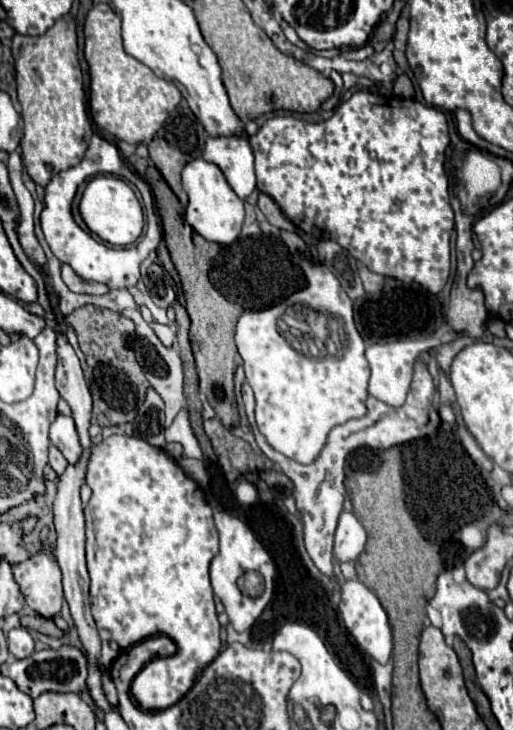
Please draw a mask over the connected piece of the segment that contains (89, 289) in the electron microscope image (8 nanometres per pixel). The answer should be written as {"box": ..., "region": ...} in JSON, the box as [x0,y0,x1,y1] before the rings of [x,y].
{"box":[61,263,109,295],"region":[[[66,263],[61,264],[61,277],[67,287],[74,293],[91,295],[109,293],[109,288],[105,284],[84,281]]]}

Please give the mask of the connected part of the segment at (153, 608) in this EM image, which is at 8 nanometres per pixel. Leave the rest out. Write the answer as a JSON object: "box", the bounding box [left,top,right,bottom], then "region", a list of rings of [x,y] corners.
{"box":[83,435,221,709],"region":[[[111,435],[111,437],[103,439],[101,443],[97,443],[91,449],[91,455],[89,455],[89,461],[87,461],[87,475],[85,477],[87,477],[89,487],[93,489],[93,497],[89,499],[89,502],[83,508],[86,535],[85,556],[90,576],[89,596],[93,619],[97,623],[101,641],[107,643],[107,647],[109,647],[109,639],[117,641],[119,647],[127,649],[127,647],[143,641],[145,637],[163,635],[163,633],[177,643],[177,647],[179,647],[177,653],[170,657],[160,657],[151,660],[151,665],[145,665],[143,671],[135,677],[135,681],[131,685],[131,696],[135,701],[139,701],[139,705],[143,705],[143,709],[167,709],[167,705],[175,705],[175,701],[179,701],[195,685],[199,673],[217,657],[217,653],[221,649],[221,625],[218,621],[217,613],[215,613],[213,589],[211,589],[211,583],[209,583],[209,563],[211,563],[211,557],[215,557],[215,553],[219,551],[219,539],[217,539],[217,529],[215,529],[215,523],[213,523],[213,511],[205,503],[203,493],[197,487],[197,483],[191,477],[187,477],[183,473],[183,469],[163,449],[153,447],[153,445],[149,445],[145,441],[139,441],[139,439],[125,437],[125,435]]]}

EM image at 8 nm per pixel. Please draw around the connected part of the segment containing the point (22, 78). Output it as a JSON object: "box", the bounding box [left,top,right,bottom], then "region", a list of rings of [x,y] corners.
{"box":[13,15,93,187],"region":[[[71,15],[61,17],[43,37],[13,37],[17,97],[23,117],[23,165],[29,177],[45,187],[51,177],[77,165],[93,134],[88,115],[87,97],[83,91],[81,67],[77,61],[77,35]]]}

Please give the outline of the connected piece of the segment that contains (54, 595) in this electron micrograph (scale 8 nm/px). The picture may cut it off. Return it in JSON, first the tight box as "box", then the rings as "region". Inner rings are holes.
{"box":[13,555,63,617],"region":[[[33,555],[27,561],[13,565],[13,575],[19,581],[27,605],[41,617],[55,617],[63,605],[63,587],[59,565],[53,557]]]}

